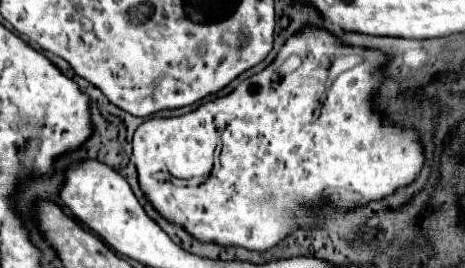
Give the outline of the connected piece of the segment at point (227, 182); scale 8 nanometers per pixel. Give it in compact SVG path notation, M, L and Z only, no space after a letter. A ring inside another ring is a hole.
M306 28L304 32L296 34L294 38L290 38L284 44L282 52L278 52L276 60L268 68L264 68L262 72L244 80L232 92L234 104L240 108L240 112L230 110L226 104L228 96L224 96L224 98L216 98L216 100L200 106L192 114L186 114L180 118L148 118L144 124L140 124L134 134L134 162L138 168L142 192L146 194L146 198L152 202L152 206L160 214L164 214L176 226L182 226L184 230L188 230L198 240L210 240L210 242L218 242L222 246L242 246L248 250L262 252L262 250L276 246L276 242L286 238L288 232L292 232L296 226L312 226L312 214L306 208L310 202L320 202L320 200L328 198L330 204L336 208L356 208L356 206L368 204L370 200L380 200L402 186L408 186L410 182L414 182L420 168L424 166L424 154L422 154L418 138L412 130L400 130L392 122L378 118L378 112L374 110L374 104L372 104L372 96L376 94L376 86L380 86L380 80L382 80L380 68L382 68L382 58L378 58L378 54L374 54L374 50L342 46L338 42L338 38L334 38L330 32ZM352 54L358 54L356 66L350 64L346 72L332 70L332 66L336 64L338 58L350 58Z

